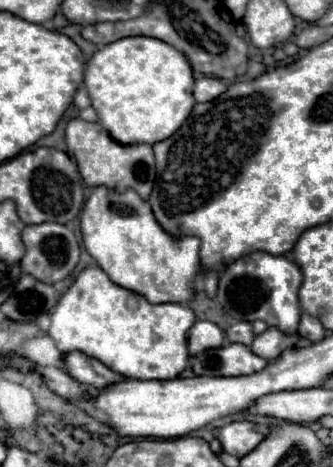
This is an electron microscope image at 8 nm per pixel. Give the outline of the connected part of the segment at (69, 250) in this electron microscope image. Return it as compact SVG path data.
M44 222L40 226L26 226L22 230L22 242L26 246L26 254L20 260L22 272L34 276L40 282L54 284L58 280L64 280L80 260L80 246L74 232L54 222Z

